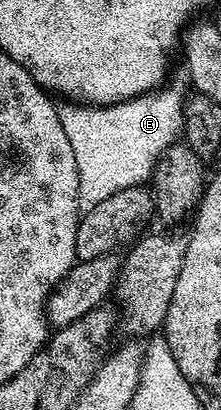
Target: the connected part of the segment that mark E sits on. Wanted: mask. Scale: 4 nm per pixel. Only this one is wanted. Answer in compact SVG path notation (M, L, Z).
M181 79L124 102L102 106L66 103L59 108L59 120L74 149L81 206L106 201L114 193L139 186L151 176L158 157L183 134L186 90L185 80Z

